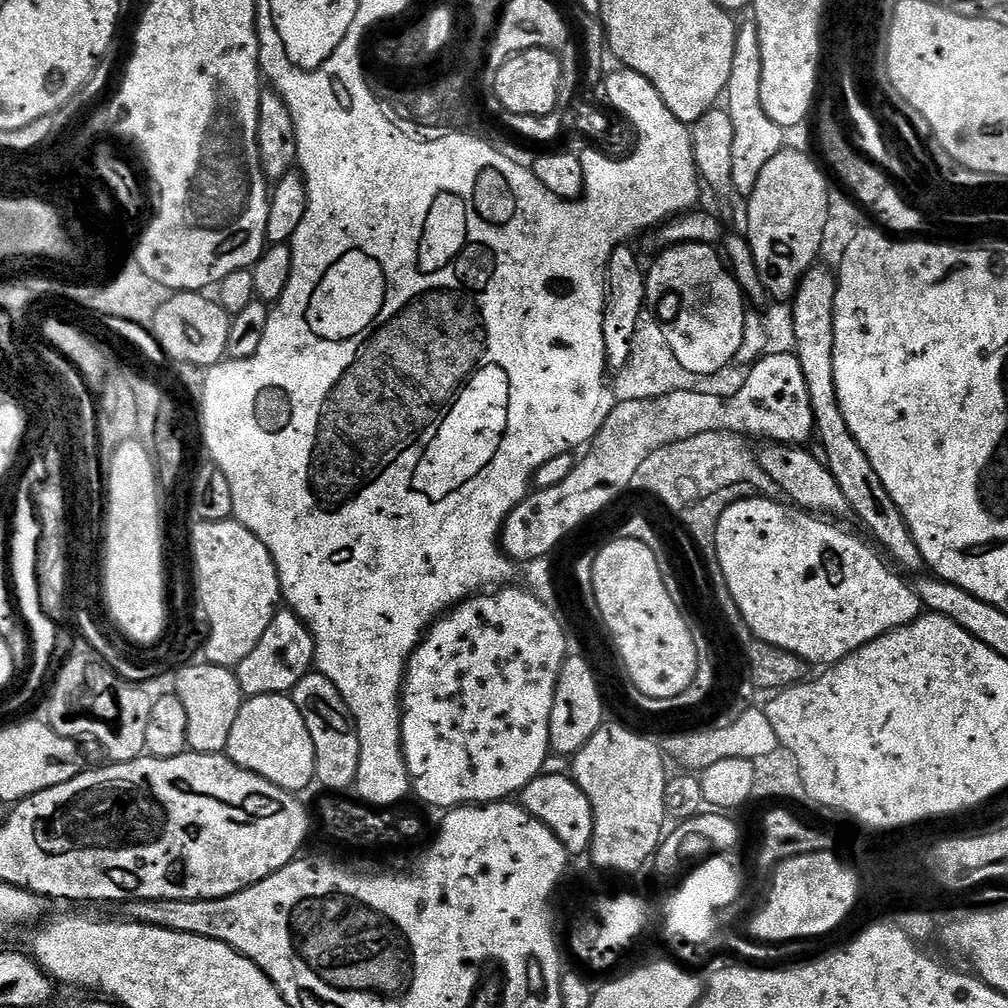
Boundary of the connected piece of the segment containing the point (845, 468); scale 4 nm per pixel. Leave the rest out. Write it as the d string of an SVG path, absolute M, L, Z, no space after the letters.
M813 266L800 279L798 290L790 301L792 336L796 339L794 355L798 362L802 362L806 390L810 390L810 406L814 410L816 423L814 436L817 441L820 439L824 447L822 456L830 474L834 474L834 482L838 482L846 502L850 502L851 515L857 516L868 527L867 535L883 549L893 565L899 566L905 573L920 574L926 568L922 550L918 550L914 534L910 534L910 526L906 526L902 510L894 506L894 498L890 498L886 486L882 486L882 478L878 478L874 466L870 466L870 458L866 458L862 446L858 446L858 438L850 434L850 426L846 426L846 418L842 418L842 406L838 406L838 390L834 386L834 302L837 277L820 267Z

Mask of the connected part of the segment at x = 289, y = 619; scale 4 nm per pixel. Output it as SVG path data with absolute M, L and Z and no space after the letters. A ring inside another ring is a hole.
M277 610L270 626L266 626L266 634L258 638L258 646L254 646L254 650L250 650L246 658L242 658L242 662L236 665L234 671L245 697L282 696L291 693L292 688L298 686L298 682L302 682L302 678L306 678L308 673L313 671L315 663L316 643L302 618L291 610Z

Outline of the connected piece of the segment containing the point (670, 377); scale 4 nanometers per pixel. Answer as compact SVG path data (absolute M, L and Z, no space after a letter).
M645 310L640 315L638 330L634 330L634 346L630 354L630 362L626 362L624 369L615 377L614 391L617 401L653 400L659 396L669 396L675 392L685 391L685 389L698 392L701 388L706 394L727 398L742 390L745 375L745 369L740 366L723 368L712 376L703 377L703 380L701 377L690 374L684 369L682 362L674 358L674 350L670 350L665 325L661 324L651 311Z

